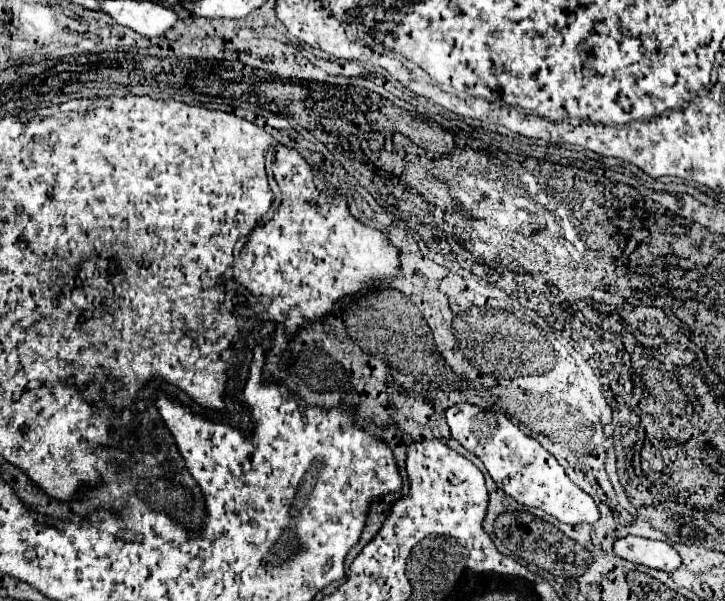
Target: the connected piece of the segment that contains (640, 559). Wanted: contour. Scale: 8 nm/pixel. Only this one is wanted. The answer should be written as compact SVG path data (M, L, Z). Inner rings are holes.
M625 536L615 542L613 550L617 552L617 556L629 562L665 572L675 572L681 566L681 556L667 542L647 540L639 536Z

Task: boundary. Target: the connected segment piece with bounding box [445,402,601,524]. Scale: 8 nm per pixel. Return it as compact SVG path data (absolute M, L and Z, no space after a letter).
M459 402L451 406L445 414L453 438L459 440L485 464L489 476L507 496L511 496L523 506L539 508L555 516L557 520L569 524L595 524L601 518L595 500L565 474L565 470L551 452L547 452L535 438L519 430L519 426L513 424L505 414L493 410L487 410L487 414L483 412L485 410L481 406Z

